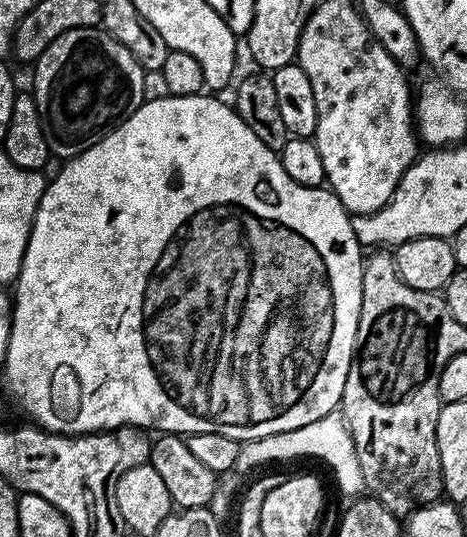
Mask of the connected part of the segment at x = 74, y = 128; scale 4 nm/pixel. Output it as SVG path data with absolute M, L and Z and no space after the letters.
M101 27L73 28L56 38L33 65L32 95L55 156L69 158L96 146L144 103L142 67Z

